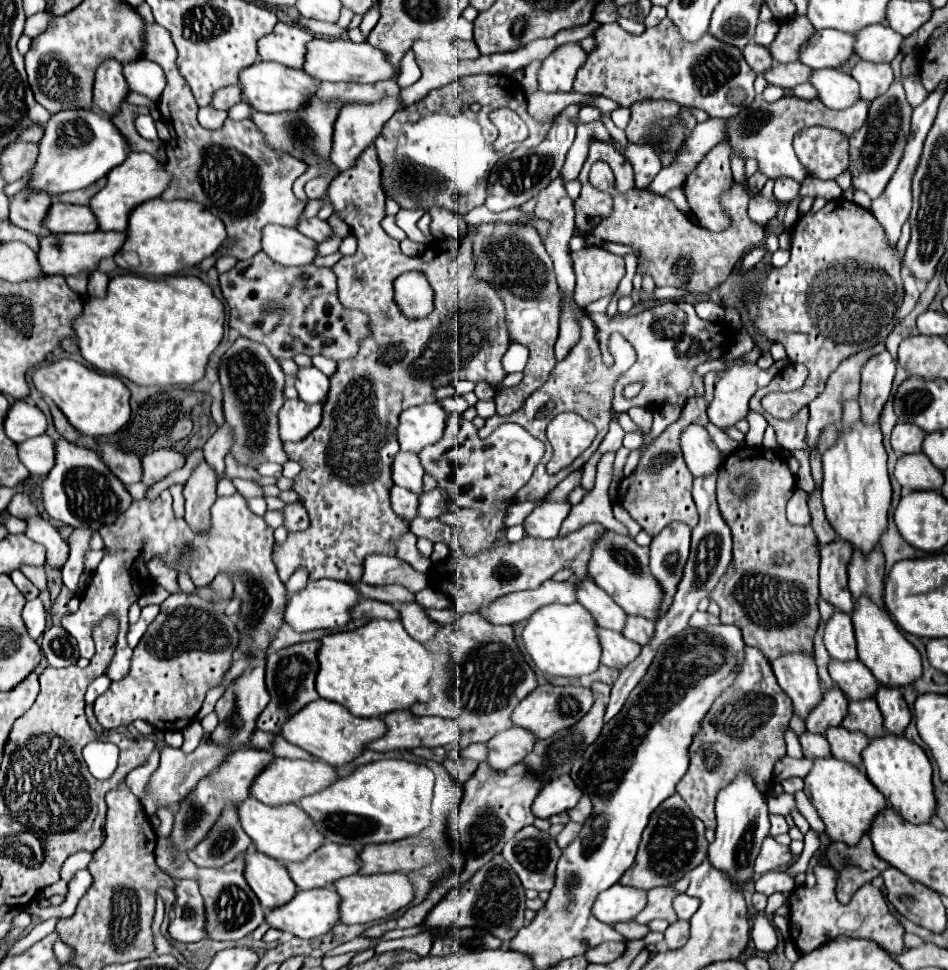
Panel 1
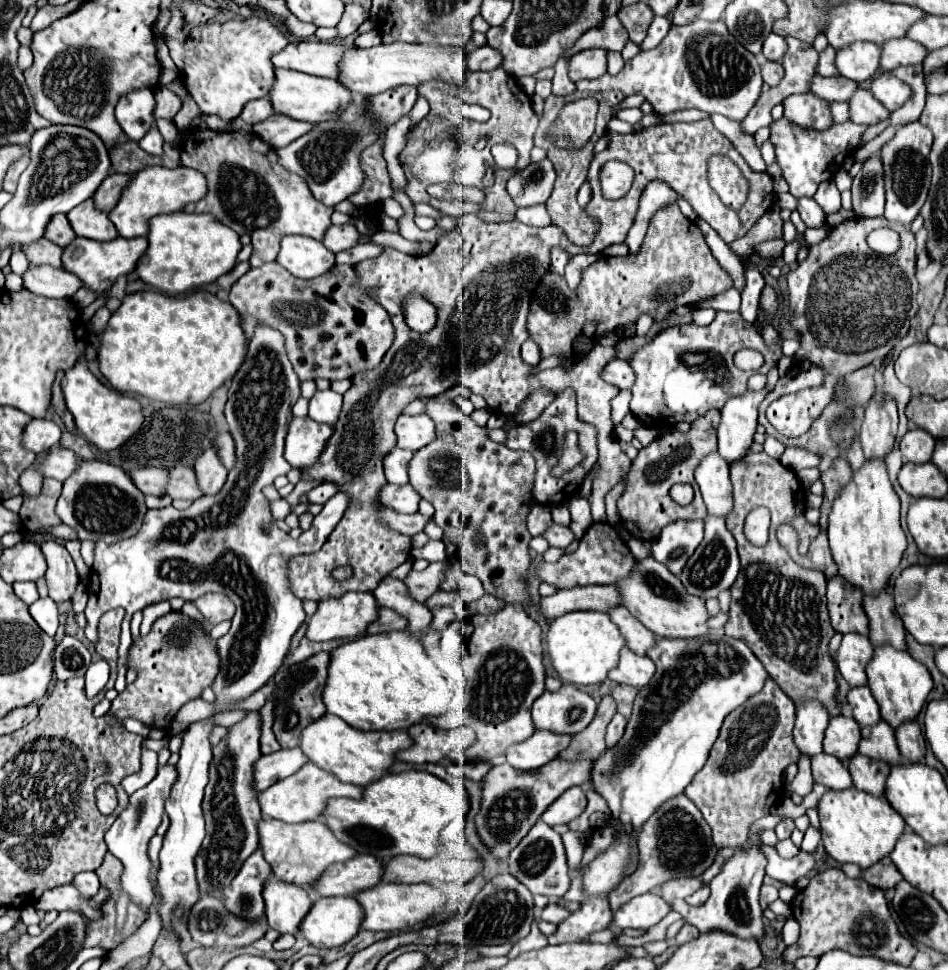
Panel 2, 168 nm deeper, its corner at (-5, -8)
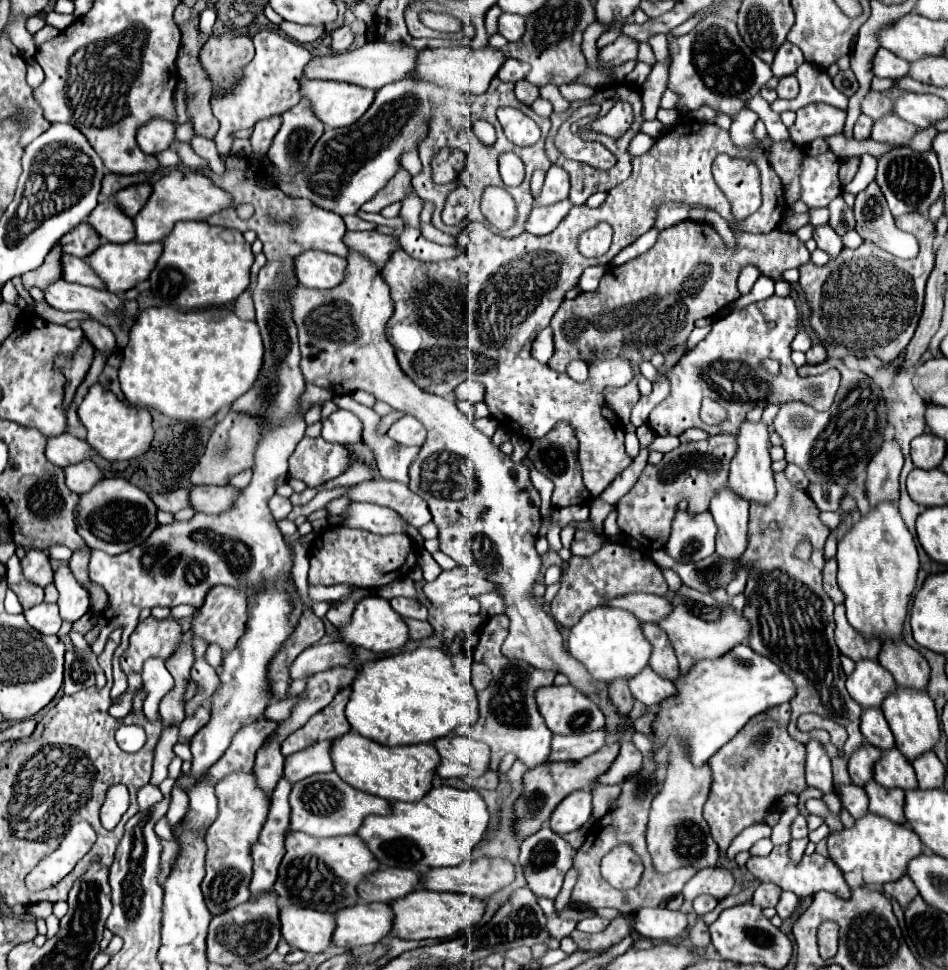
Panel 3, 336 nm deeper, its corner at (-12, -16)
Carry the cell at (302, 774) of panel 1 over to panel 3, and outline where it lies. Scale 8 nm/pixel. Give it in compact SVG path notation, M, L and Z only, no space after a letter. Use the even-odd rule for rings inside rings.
M336 772L314 774L296 782L290 792L290 806L292 806L290 830L300 830L310 836L324 836L324 838L356 834L366 816L390 814L388 800L352 788L350 784L340 780Z

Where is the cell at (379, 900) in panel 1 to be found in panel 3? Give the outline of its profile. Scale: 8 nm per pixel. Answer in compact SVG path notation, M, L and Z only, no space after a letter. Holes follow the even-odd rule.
M418 888L408 896L392 902L392 910L394 910L394 928L392 928L394 936L404 940L424 940L424 938L446 940L466 928L476 926L484 916L486 902L472 898L468 894L432 892L426 888Z

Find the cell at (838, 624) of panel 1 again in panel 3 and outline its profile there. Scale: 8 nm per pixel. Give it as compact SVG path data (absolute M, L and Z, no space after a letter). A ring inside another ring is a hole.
M860 660L846 680L848 694L866 708L880 708L884 698L896 690L896 682L886 668L872 660Z

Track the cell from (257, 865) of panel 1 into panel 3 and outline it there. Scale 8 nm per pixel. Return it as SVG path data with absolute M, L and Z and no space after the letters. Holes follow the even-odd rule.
M288 906L282 908L280 920L284 940L296 950L318 954L332 944L332 932L336 930L336 920L328 912Z

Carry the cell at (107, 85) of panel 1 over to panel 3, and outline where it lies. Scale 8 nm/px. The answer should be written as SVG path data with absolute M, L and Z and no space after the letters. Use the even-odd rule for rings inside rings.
M154 118L152 122L144 124L138 130L138 144L140 144L142 152L156 154L156 152L168 150L172 146L172 142L176 140L174 130L176 130L176 126L172 122L166 122L160 118Z

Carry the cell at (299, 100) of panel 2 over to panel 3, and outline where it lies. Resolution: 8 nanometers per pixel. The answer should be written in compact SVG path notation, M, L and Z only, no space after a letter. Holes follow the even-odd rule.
M304 80L300 92L312 102L316 116L330 128L354 124L376 96L370 88L336 80Z

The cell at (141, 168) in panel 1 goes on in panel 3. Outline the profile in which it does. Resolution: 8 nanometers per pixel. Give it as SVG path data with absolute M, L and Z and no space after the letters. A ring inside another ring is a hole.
M172 170L170 174L162 176L152 186L152 196L142 212L134 218L136 226L136 240L138 242L162 242L176 222L182 220L206 220L208 216L222 212L232 206L232 196L226 194L222 188L210 182L208 176L190 170Z

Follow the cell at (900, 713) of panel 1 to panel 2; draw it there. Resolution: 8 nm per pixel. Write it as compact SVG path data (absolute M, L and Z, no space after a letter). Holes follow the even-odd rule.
M915 720L903 722L895 730L895 738L899 744L899 752L905 762L923 762L925 758L925 738L921 736L921 728Z

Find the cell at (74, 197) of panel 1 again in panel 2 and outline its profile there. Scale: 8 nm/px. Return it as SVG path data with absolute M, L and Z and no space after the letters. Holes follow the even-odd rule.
M109 174L103 180L101 188L97 188L97 192L93 196L95 208L101 210L101 212L109 212L117 204L117 200L121 196L121 190L127 186L127 182L129 182L127 174Z

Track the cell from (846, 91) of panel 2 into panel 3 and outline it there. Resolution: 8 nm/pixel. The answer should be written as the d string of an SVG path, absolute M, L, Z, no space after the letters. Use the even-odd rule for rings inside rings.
M870 90L868 96L862 102L862 112L872 116L874 120L880 120L880 116L888 116L892 114L892 98L882 94L882 92L874 92Z

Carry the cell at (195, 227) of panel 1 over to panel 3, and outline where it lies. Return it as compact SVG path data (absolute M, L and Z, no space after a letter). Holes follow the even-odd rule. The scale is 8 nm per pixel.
M178 222L172 234L164 240L164 252L150 274L152 294L160 298L168 306L178 306L184 310L200 310L208 306L222 306L234 302L250 284L250 268L254 262L254 254L250 244L238 230L210 226L208 222Z

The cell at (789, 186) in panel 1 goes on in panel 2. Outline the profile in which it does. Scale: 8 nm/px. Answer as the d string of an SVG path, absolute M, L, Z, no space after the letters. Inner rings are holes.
M797 198L797 210L803 218L803 222L813 228L813 226L823 226L825 222L825 212L819 208L819 204L813 198Z

